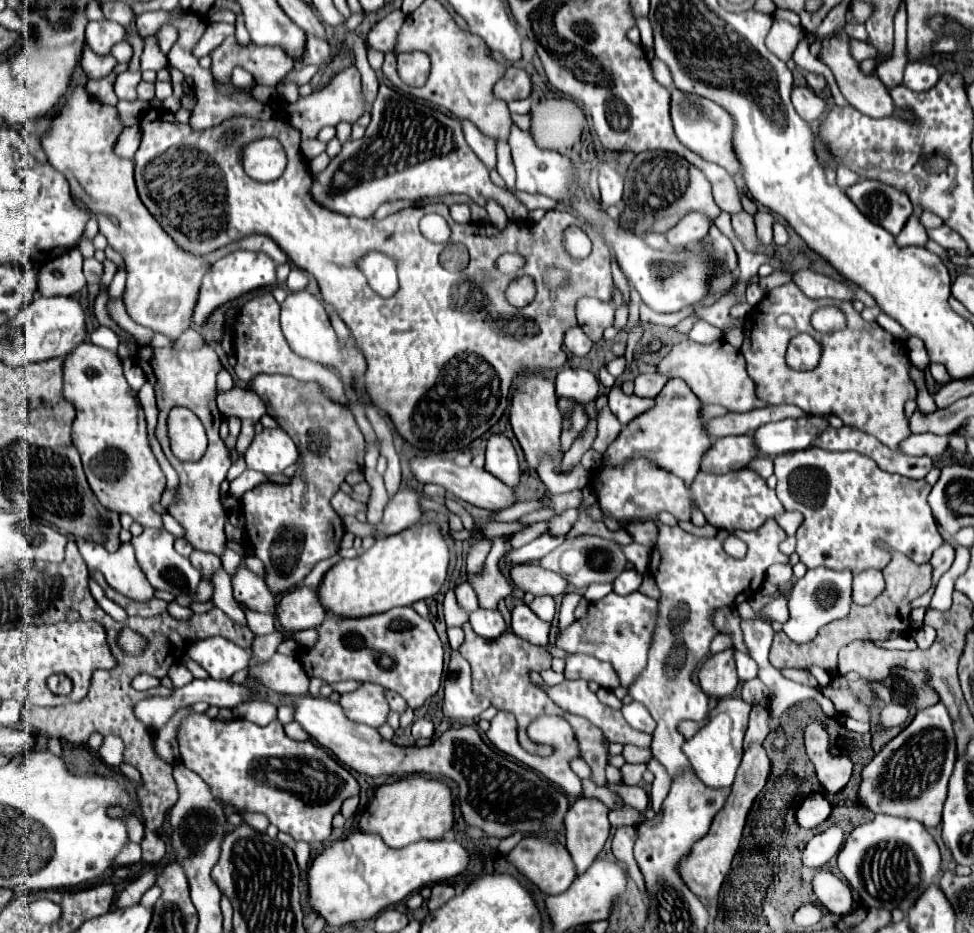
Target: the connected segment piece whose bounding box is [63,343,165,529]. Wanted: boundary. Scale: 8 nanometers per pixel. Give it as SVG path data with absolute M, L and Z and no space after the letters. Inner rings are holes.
M93 343L79 345L71 355L67 355L63 365L63 395L77 409L77 417L73 421L73 445L81 455L87 481L99 503L117 513L129 513L141 527L163 529L163 517L153 505L161 501L165 491L165 475L151 451L149 437L139 431L139 399L123 379L119 357Z

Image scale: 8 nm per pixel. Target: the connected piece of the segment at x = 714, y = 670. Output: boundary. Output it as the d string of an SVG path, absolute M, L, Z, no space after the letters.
M723 651L717 655L711 655L701 671L699 671L699 685L707 693L709 701L709 711L715 709L715 705L725 699L733 697L739 685L739 677L735 671L735 661L733 661L733 651Z

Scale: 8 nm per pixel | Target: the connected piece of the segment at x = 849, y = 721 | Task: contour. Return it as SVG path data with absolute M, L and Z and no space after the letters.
M843 717L841 719L842 724L846 729L849 729L850 731L854 731L857 733L870 733L871 727L869 723L865 723L862 721L857 721L850 717Z

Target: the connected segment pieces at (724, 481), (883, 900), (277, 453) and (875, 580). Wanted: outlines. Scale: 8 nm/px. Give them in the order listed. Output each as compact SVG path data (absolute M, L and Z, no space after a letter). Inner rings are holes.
M627 459L627 463L615 467L599 465L591 481L599 483L597 501L601 509L605 515L613 517L619 523L655 519L661 511L669 511L677 521L689 521L691 511L699 509L703 511L707 523L717 529L751 531L759 529L767 519L785 511L775 491L769 489L765 479L753 469L739 469L725 475L699 471L693 485L685 485L683 479L677 479L677 475L655 467L647 459Z
M875 815L849 833L837 855L837 865L867 907L883 907L889 911L897 907L907 913L917 897L935 883L933 877L939 875L941 855L937 843L919 821ZM911 857L915 857L915 865L905 863L905 859L911 861Z
M263 429L245 451L247 467L265 475L283 473L289 465L297 463L297 459L299 451L283 429Z
M867 569L853 579L853 601L857 605L869 605L885 587L883 575L877 569Z

